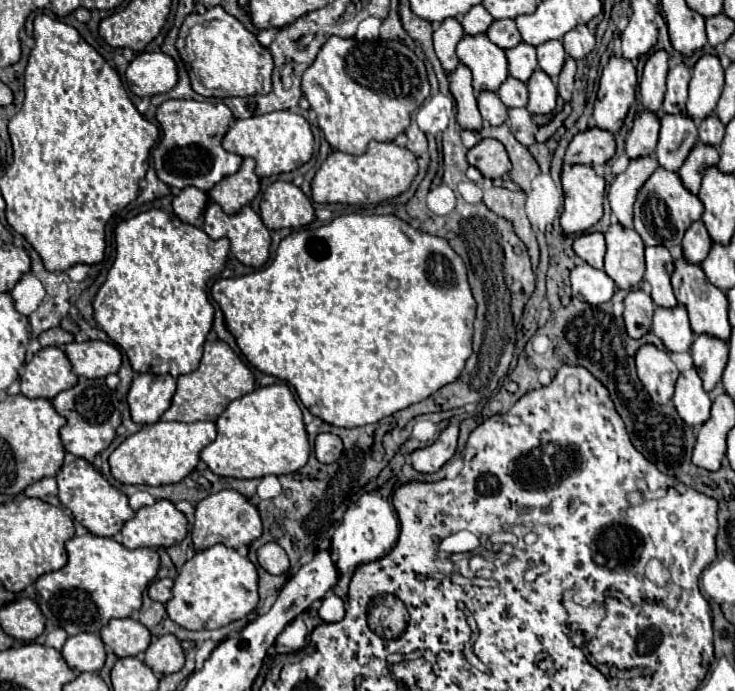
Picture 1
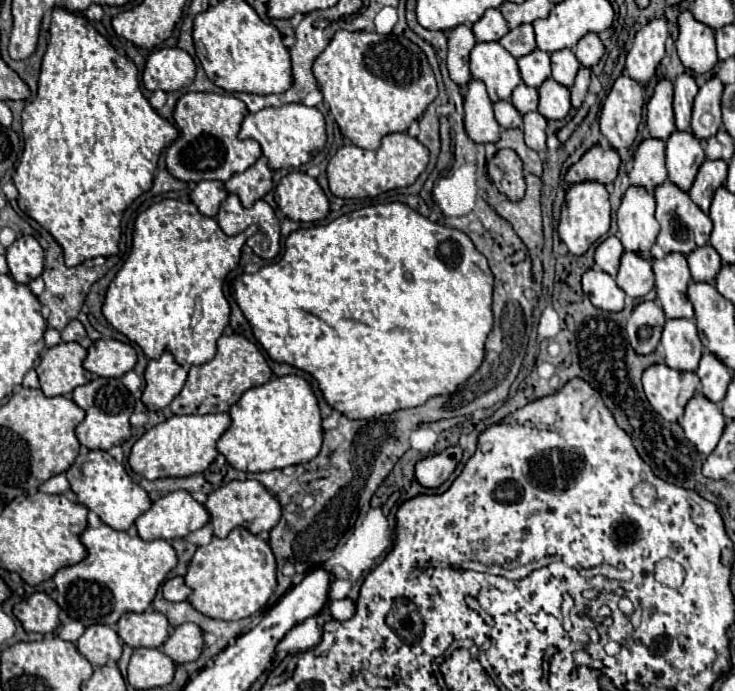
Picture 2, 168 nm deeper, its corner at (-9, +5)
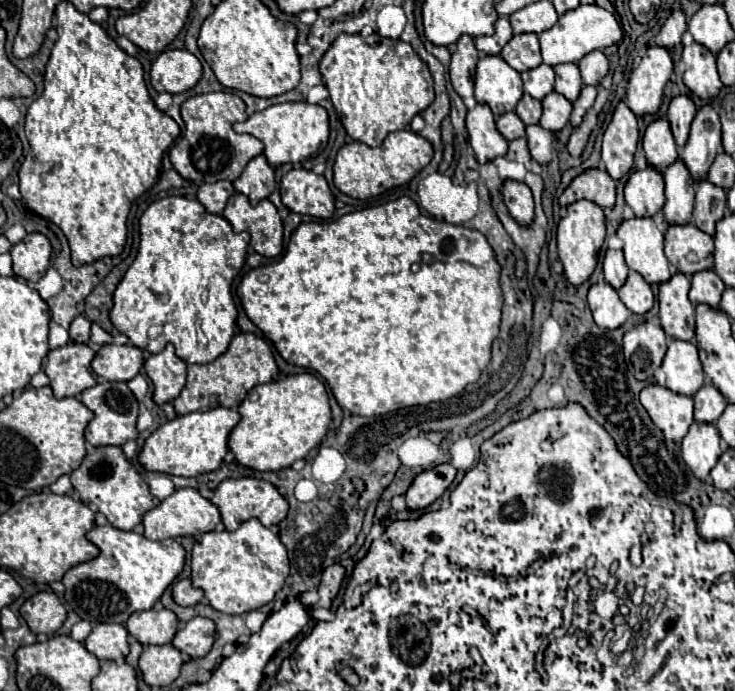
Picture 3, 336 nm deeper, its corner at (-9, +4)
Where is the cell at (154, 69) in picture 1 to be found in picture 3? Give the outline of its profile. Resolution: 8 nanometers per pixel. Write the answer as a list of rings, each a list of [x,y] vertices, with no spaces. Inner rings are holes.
[[[165,49],[151,65],[151,85],[163,93],[183,93],[203,75],[201,61],[185,49]]]

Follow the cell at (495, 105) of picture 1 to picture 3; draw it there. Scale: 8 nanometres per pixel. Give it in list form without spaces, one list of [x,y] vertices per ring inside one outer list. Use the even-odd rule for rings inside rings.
[[[505,113],[505,115],[497,117],[497,129],[507,141],[513,141],[513,139],[519,139],[525,135],[525,125],[515,113]]]

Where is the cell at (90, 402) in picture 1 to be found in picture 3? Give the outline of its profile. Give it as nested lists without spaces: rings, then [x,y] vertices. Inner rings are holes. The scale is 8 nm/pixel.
[[[99,381],[95,387],[89,387],[81,393],[81,401],[87,409],[95,413],[93,421],[85,429],[85,439],[99,447],[99,445],[125,445],[129,439],[137,439],[137,415],[139,415],[139,403],[127,383],[115,383],[115,381]]]

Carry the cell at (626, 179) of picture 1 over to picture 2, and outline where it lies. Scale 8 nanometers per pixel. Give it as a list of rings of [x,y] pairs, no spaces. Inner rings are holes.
[[[629,186],[617,210],[617,226],[625,250],[641,252],[649,260],[653,258],[649,248],[659,234],[659,224],[653,212],[655,198],[645,186]]]

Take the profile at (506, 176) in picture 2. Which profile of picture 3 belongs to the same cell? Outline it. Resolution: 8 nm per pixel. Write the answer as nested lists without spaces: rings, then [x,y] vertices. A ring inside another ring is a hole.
[[[505,181],[503,183],[503,199],[505,199],[505,205],[511,213],[511,217],[527,227],[533,223],[535,219],[535,213],[533,213],[533,195],[529,191],[529,187],[525,183],[519,183],[519,181]]]

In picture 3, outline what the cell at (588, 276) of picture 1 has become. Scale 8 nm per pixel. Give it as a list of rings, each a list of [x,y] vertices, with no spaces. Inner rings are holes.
[[[597,283],[589,289],[589,309],[593,313],[593,319],[599,327],[605,327],[609,331],[623,327],[623,323],[629,319],[629,309],[621,303],[617,291],[609,283]]]

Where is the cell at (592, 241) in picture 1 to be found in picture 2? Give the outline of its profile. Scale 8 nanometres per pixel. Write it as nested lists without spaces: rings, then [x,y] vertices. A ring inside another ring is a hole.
[[[609,236],[603,242],[599,242],[599,246],[595,248],[595,256],[593,258],[595,258],[595,264],[603,272],[615,276],[617,274],[617,268],[619,268],[619,256],[621,254],[623,254],[621,240],[617,236]]]

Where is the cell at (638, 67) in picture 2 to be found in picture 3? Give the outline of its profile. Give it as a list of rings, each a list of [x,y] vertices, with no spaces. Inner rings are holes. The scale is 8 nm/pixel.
[[[651,45],[639,67],[631,73],[627,107],[637,115],[655,115],[663,101],[663,89],[673,73],[673,61],[667,49]]]

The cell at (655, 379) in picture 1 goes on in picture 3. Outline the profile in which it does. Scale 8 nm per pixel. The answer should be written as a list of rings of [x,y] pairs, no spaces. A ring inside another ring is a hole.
[[[661,385],[645,387],[641,391],[641,405],[659,431],[673,443],[679,443],[693,423],[693,399]]]

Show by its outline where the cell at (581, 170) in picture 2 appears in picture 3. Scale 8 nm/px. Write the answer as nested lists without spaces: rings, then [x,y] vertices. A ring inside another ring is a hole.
[[[589,169],[571,181],[571,185],[559,197],[559,205],[567,207],[579,199],[589,199],[603,209],[611,209],[615,205],[615,181],[607,171]]]

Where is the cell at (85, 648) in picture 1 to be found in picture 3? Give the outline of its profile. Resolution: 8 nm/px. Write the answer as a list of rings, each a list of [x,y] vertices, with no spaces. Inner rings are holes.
[[[99,623],[85,639],[85,647],[99,659],[119,661],[129,653],[129,631],[125,625],[117,623]]]

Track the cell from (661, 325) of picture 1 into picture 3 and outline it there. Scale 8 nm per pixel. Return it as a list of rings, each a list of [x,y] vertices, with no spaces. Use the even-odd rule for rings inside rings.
[[[669,339],[669,349],[663,359],[663,371],[663,385],[669,391],[677,391],[679,395],[693,397],[705,385],[705,373],[701,369],[701,361],[693,341],[687,343],[679,339]]]

